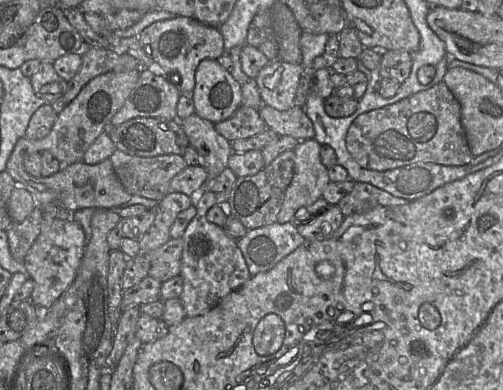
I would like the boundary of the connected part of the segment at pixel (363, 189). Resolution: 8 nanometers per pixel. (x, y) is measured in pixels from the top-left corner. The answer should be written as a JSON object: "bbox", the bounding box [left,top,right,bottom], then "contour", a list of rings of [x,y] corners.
{"bbox":[337,182,411,217],"contour":[[[356,182],[352,191],[344,196],[337,205],[346,217],[375,207],[399,206],[409,202],[411,201],[393,196],[370,183]]]}

